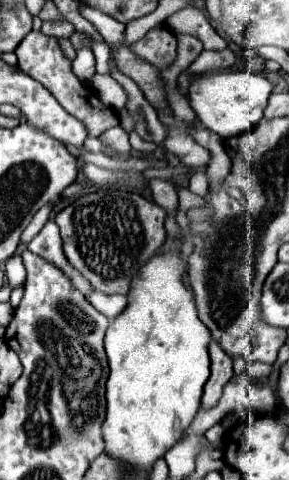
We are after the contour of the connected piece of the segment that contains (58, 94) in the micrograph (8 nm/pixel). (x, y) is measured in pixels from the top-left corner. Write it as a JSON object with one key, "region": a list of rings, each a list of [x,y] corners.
{"region":[[[32,30],[16,48],[16,56],[20,70],[38,80],[46,90],[50,90],[50,94],[60,102],[60,106],[86,126],[88,136],[100,136],[104,130],[120,124],[116,112],[106,108],[92,92],[92,88],[76,78],[76,74],[72,72],[72,60],[62,52],[58,38],[50,38],[38,30]]]}

